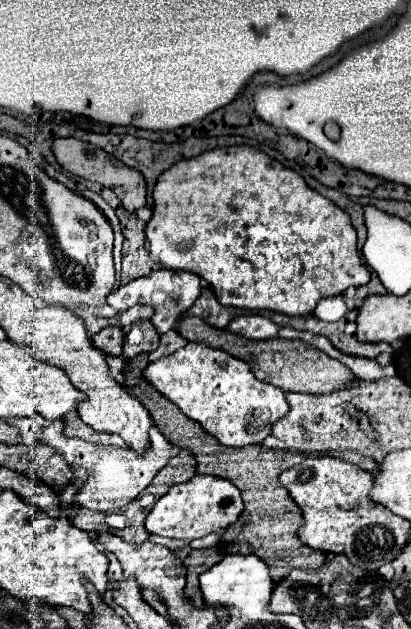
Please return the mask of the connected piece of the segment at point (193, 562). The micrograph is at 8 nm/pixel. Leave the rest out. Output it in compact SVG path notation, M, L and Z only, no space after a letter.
M147 354L135 356L133 360L127 360L127 370L125 370L125 390L129 390L139 402L151 412L151 418L159 432L177 448L187 448L193 452L197 458L197 472L199 474L211 474L211 476L221 476L229 482L233 482L243 496L243 512L233 522L225 534L223 534L223 544L227 548L207 548L207 550L191 550L183 564L187 568L187 586L185 586L185 596L195 604L203 606L205 600L199 592L199 574L205 572L209 566L219 562L225 554L237 552L237 554L255 554L259 556L271 570L271 576L275 582L287 576L291 568L317 568L325 562L325 554L317 552L309 546L305 546L297 538L297 528L301 526L303 518L297 508L297 504L291 500L289 492L279 484L281 472L297 466L301 462L301 454L293 450L273 450L263 444L251 444L243 448L231 448L223 446L217 438L209 436L197 424L195 420L187 418L179 408L175 408L173 402L169 402L165 396L161 396L149 382L145 382L141 370L147 366Z

